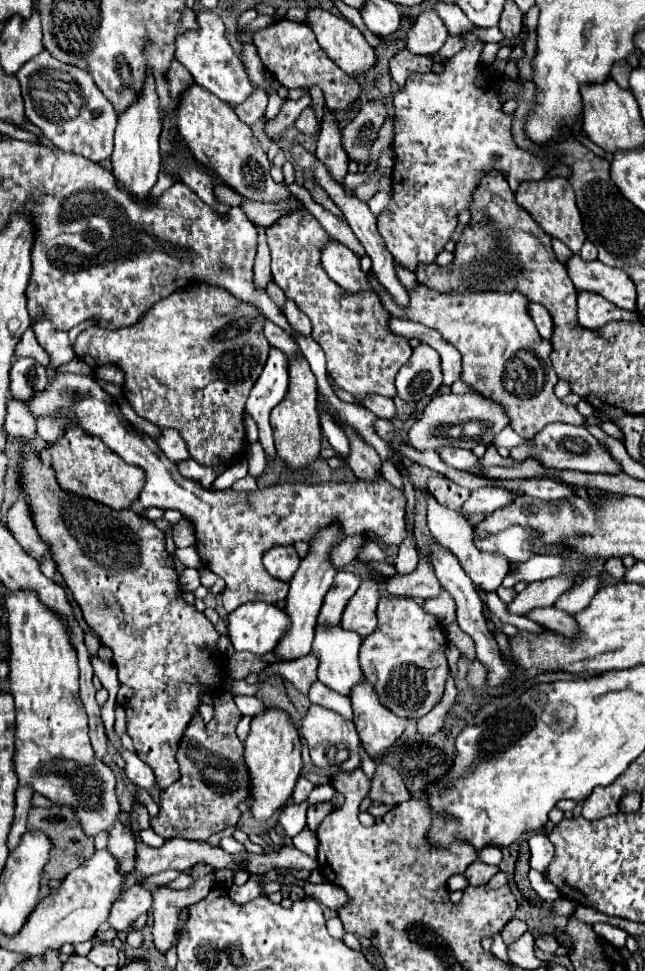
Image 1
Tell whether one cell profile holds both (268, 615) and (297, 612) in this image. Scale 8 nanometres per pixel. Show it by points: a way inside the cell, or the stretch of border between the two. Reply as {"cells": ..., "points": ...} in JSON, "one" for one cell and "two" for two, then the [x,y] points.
{"cells":"two","points":[[273,651],[280,638],[283,638],[283,635],[287,633],[288,626],[290,626],[288,615],[284,612],[284,609]]}

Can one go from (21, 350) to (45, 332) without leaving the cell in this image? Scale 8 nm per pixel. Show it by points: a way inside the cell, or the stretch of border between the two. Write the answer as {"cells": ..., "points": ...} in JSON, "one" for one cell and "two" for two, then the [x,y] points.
{"cells":"two","points":[[31,327],[40,346],[48,351],[50,363],[47,369]]}

